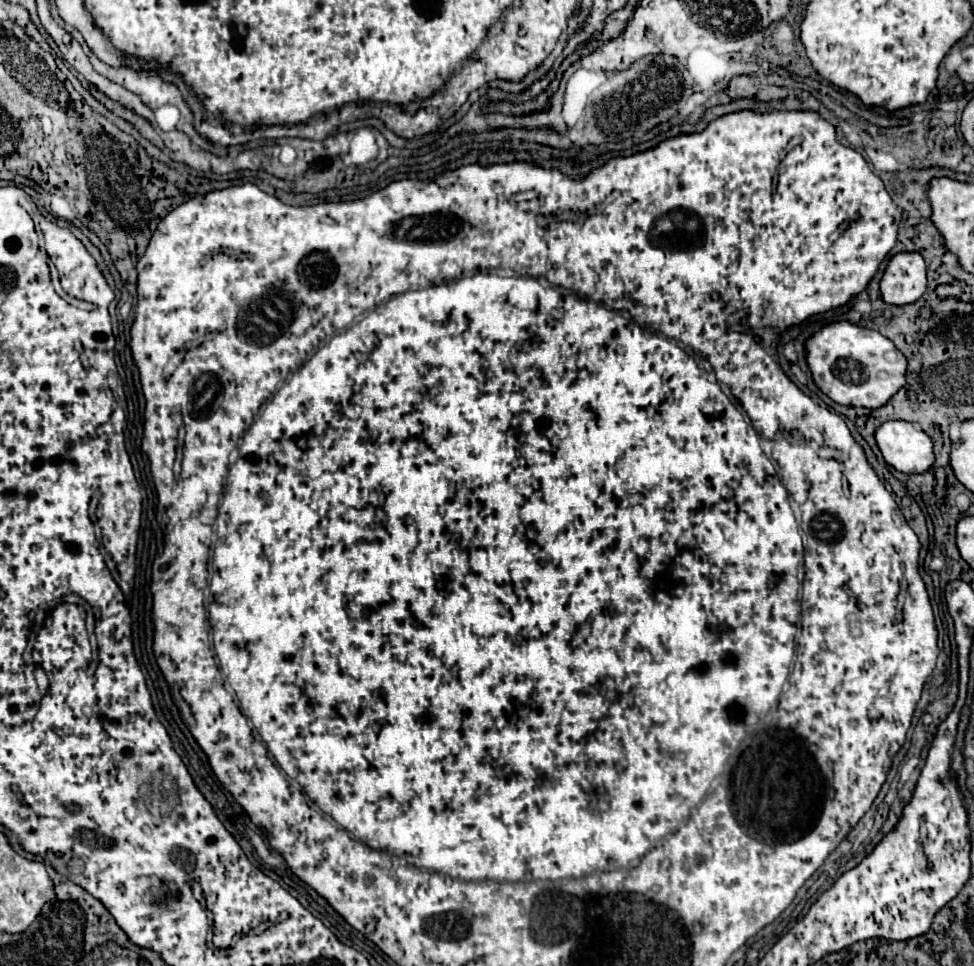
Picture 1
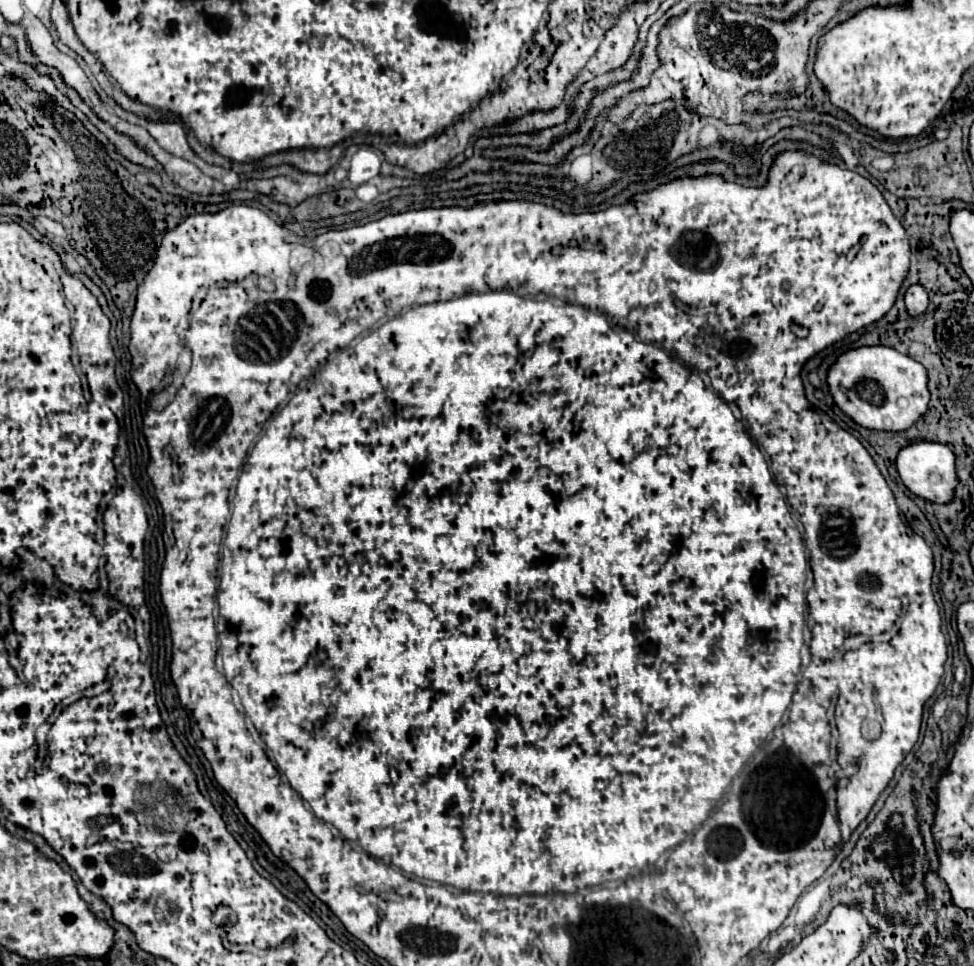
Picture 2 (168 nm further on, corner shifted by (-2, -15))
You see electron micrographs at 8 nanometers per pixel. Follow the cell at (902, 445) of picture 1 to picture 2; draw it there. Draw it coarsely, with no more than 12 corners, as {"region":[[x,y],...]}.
{"region":[[915,441],[895,465],[903,485],[935,503],[953,499],[949,447]]}

